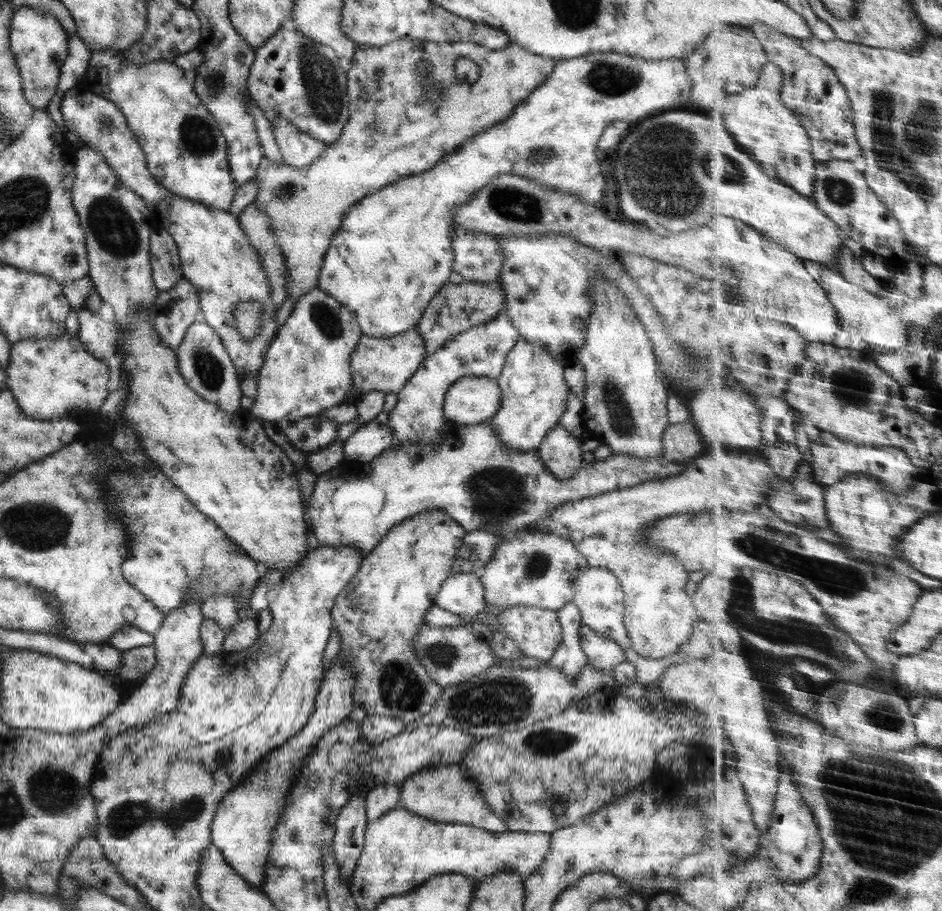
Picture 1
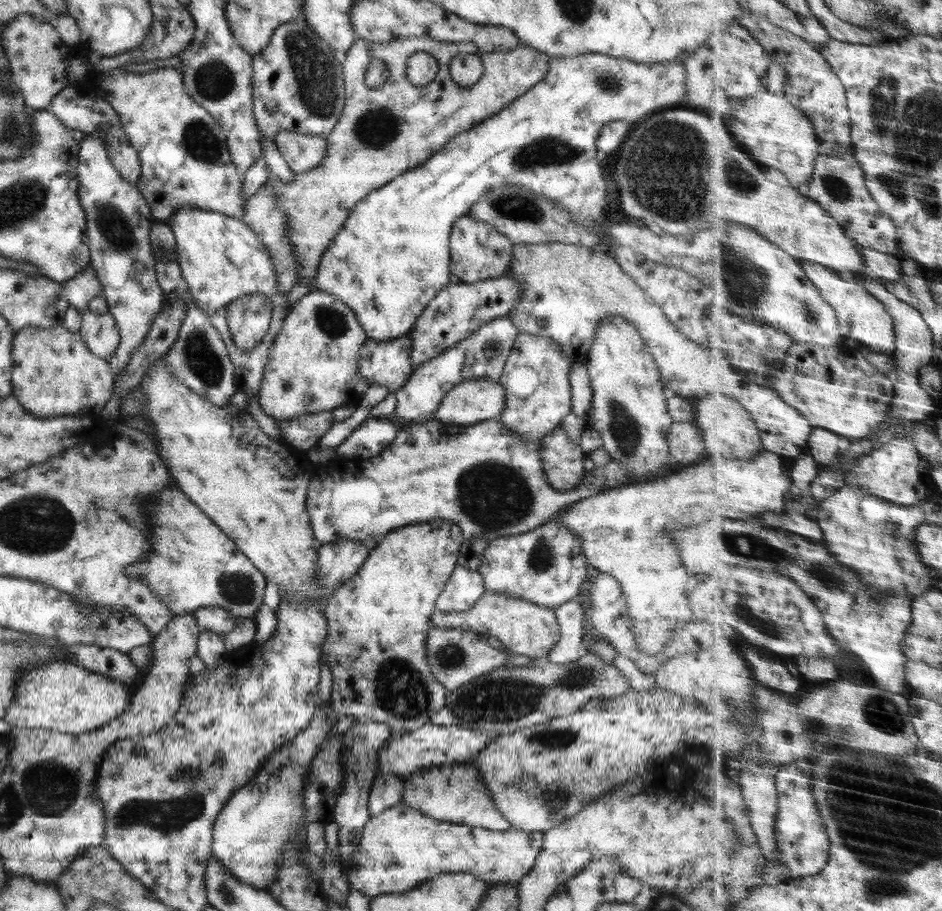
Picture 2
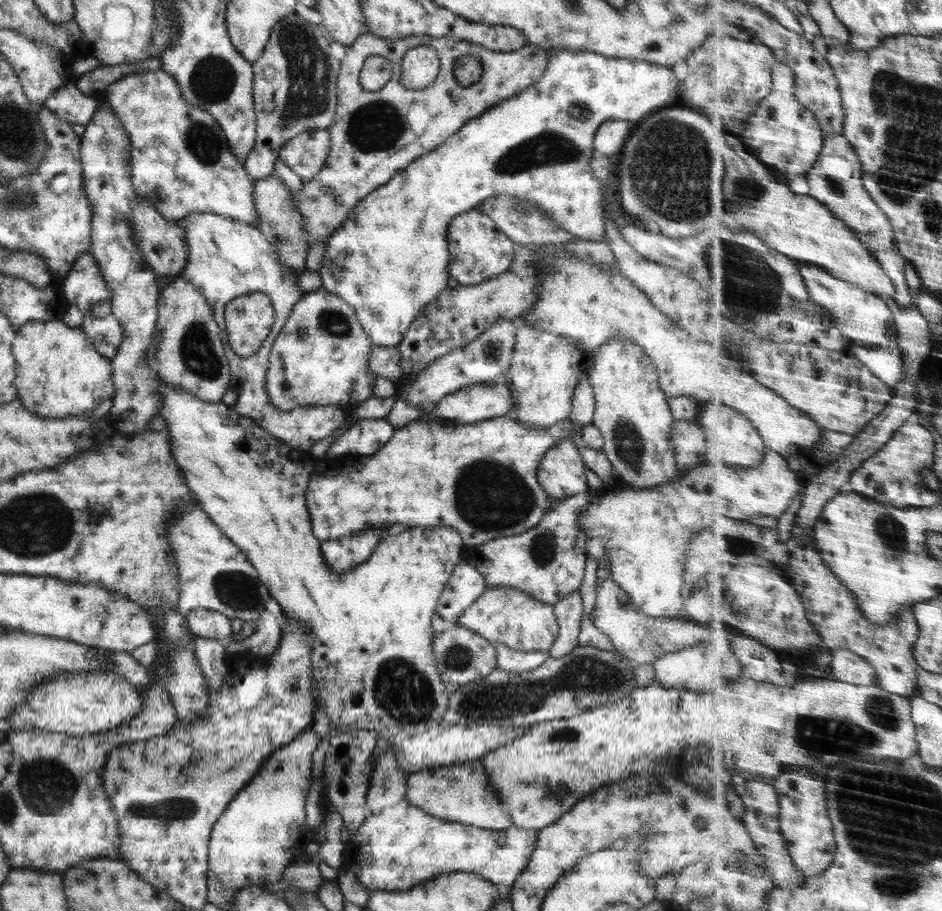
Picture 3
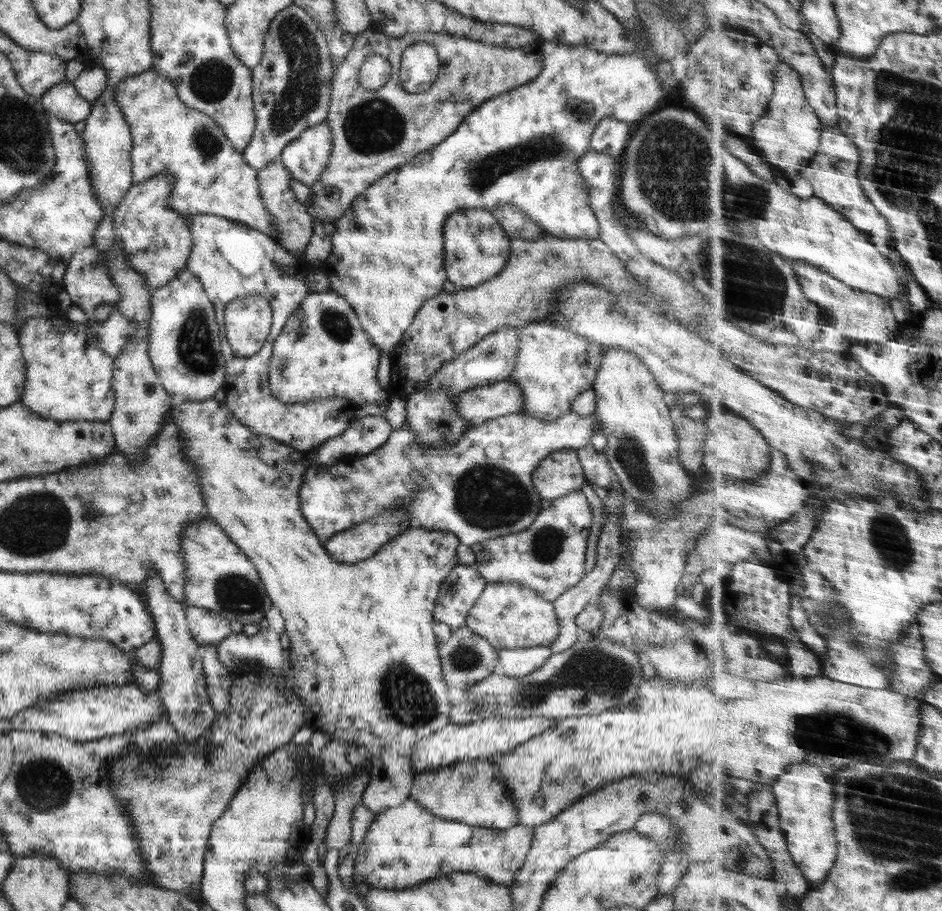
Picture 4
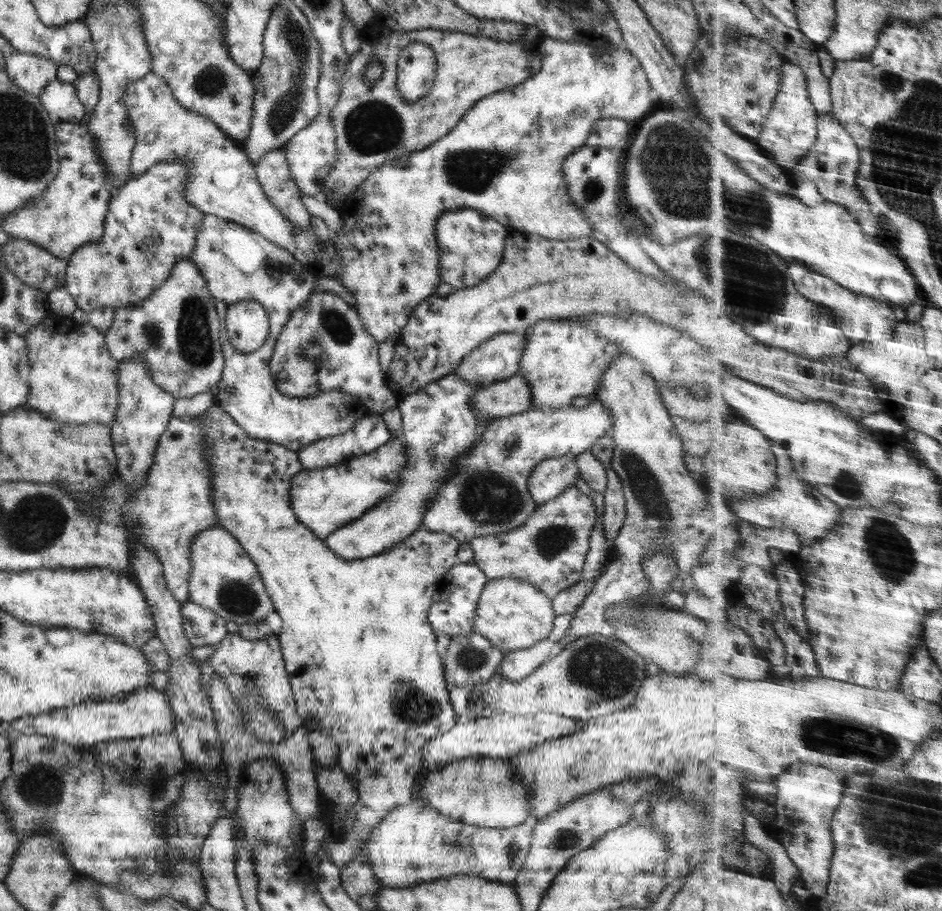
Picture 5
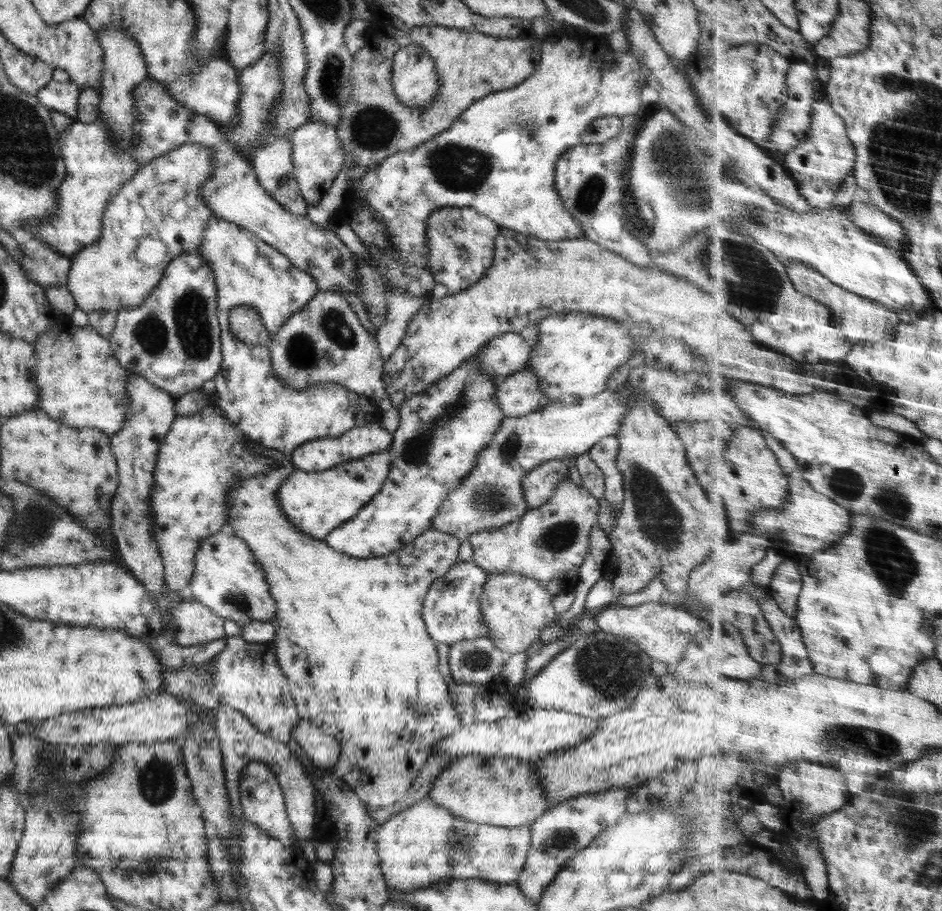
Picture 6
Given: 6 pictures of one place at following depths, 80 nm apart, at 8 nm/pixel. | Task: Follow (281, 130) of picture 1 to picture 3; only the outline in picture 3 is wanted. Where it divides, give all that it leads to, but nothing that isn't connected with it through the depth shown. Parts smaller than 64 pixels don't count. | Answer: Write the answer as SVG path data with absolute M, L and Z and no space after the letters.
M313 129L286 140L277 157L305 183L319 172L329 149L328 132L325 129Z

